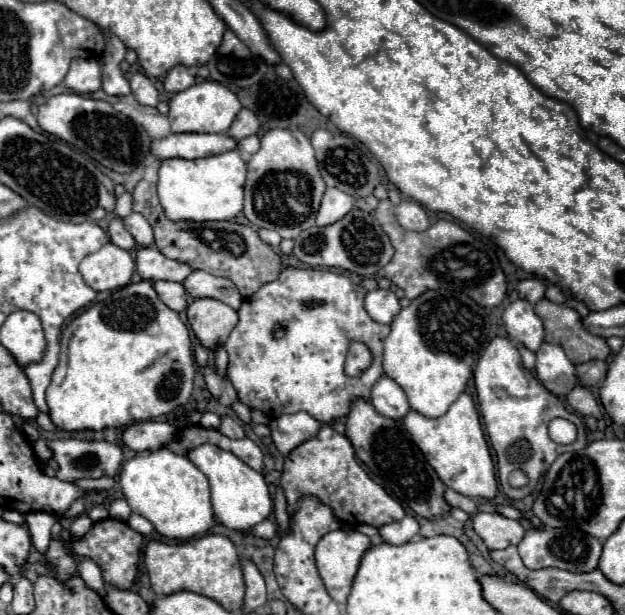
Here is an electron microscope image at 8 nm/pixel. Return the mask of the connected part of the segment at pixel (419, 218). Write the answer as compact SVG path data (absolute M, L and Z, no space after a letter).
M404 200L396 206L396 220L406 230L416 230L416 232L422 232L430 226L430 220L428 220L424 208L414 200Z

